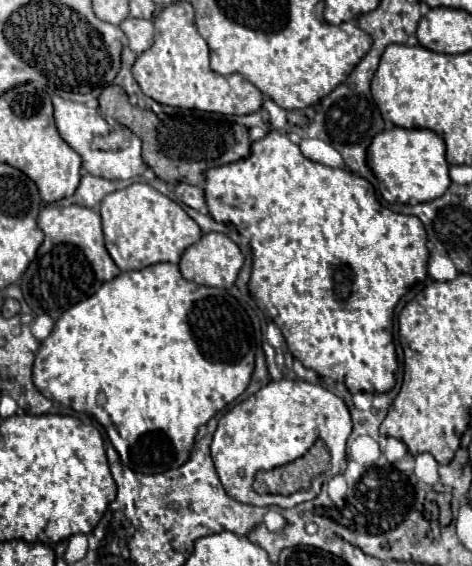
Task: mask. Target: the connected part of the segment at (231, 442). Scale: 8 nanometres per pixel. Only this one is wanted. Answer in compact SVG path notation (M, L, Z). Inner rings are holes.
M281 379L281 381L267 383L255 395L251 395L247 401L235 405L229 413L225 413L221 417L217 431L213 434L211 457L227 495L233 497L235 501L249 503L249 505L263 505L263 507L277 505L281 508L292 508L297 504L314 499L322 488L320 480L314 480L309 489L298 491L287 497L285 495L259 495L251 487L255 473L261 469L273 469L273 467L295 461L297 457L307 453L307 449L315 443L315 439L321 439L331 453L331 473L335 475L341 471L341 465L345 463L345 443L347 443L349 433L351 433L351 415L349 415L349 409L343 399L339 399L325 387L307 383L303 379Z

